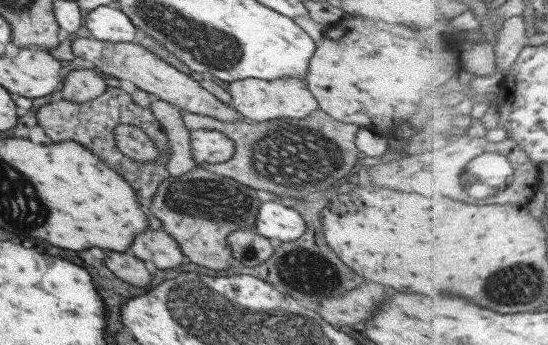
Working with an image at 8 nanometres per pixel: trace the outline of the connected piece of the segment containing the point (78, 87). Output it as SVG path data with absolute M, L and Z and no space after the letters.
M78 67L68 73L62 90L59 92L66 101L84 103L96 99L106 92L108 85L104 80L94 70Z

